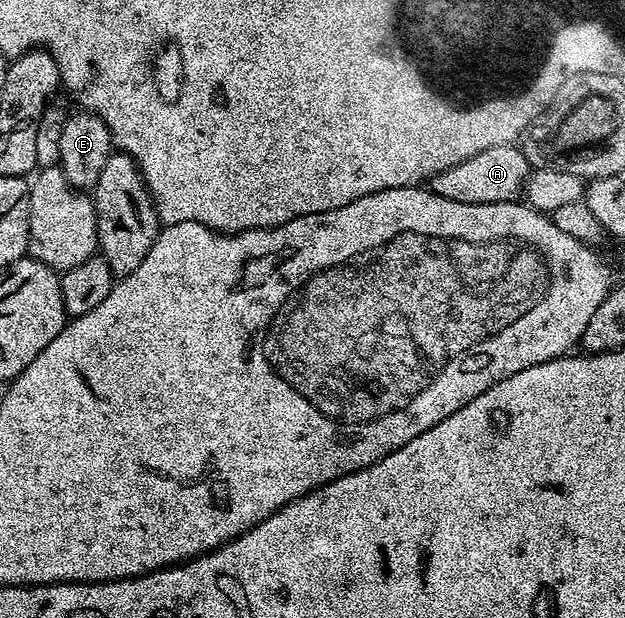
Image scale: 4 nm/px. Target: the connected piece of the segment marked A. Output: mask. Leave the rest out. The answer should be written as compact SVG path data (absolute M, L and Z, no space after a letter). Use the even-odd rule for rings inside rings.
M515 143L493 145L473 153L465 161L453 165L438 173L429 180L429 189L434 195L449 197L449 201L462 203L510 203L524 194L529 164L522 146Z

